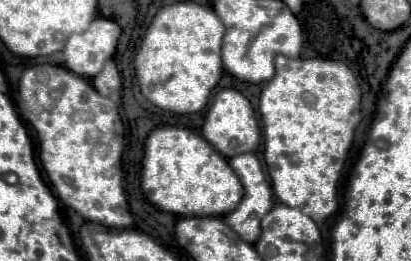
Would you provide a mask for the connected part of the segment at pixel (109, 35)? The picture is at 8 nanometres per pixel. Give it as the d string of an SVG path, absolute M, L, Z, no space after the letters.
M96 17L88 31L68 37L64 47L64 61L70 71L82 77L96 77L104 63L114 55L120 39L120 27L116 21Z

